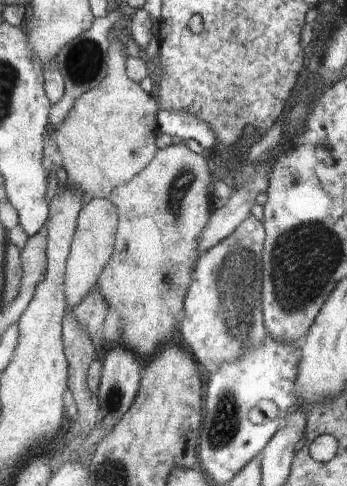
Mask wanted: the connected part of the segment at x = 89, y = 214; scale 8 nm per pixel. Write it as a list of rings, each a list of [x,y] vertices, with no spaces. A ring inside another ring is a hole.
[[[91,199],[80,209],[75,233],[71,242],[65,266],[65,300],[74,308],[89,292],[97,286],[97,280],[108,262],[115,243],[118,215],[116,205],[110,199]]]

